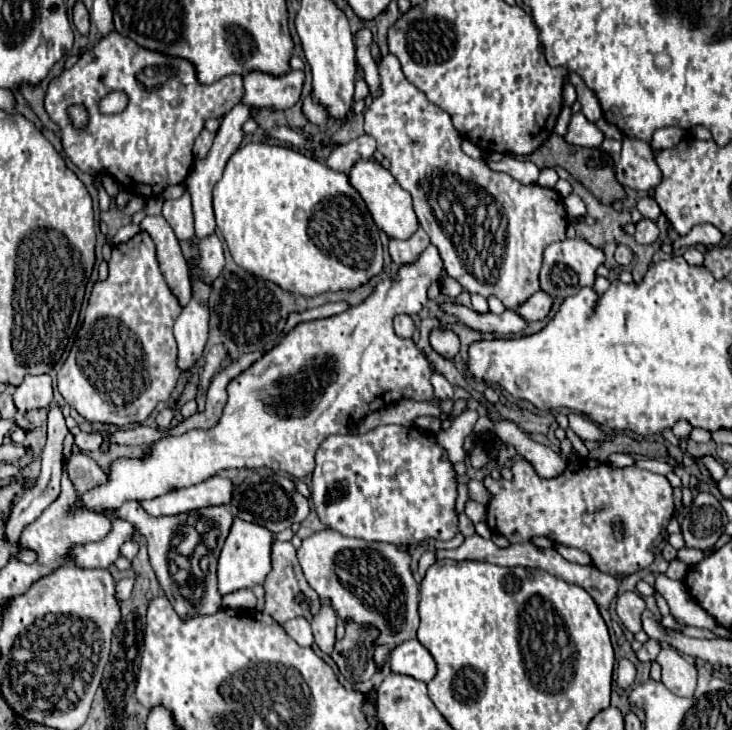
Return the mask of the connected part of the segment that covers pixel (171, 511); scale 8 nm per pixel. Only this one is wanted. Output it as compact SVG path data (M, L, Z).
M209 477L207 481L201 481L199 485L191 485L187 489L177 489L167 495L139 501L139 505L153 517L163 515L179 515L211 505L225 505L231 501L233 485L225 477Z

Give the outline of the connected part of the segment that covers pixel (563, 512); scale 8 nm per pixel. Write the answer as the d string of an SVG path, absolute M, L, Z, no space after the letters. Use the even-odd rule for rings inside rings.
M521 459L513 465L513 481L495 481L491 477L483 483L493 499L487 507L487 525L493 533L505 535L511 543L525 543L533 537L547 537L553 543L577 547L589 553L591 565L615 579L623 579L653 563L655 545L665 535L665 525L673 517L673 487L665 475L643 471L637 467L613 467L609 463L597 463L591 459L575 459L567 465L565 473L555 479L541 479L529 461ZM615 525L623 529L623 537L615 537Z

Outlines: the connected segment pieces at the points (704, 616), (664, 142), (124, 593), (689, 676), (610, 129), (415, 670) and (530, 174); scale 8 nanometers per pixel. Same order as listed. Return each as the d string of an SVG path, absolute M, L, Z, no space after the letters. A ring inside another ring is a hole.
M667 575L655 577L655 591L659 591L667 605L671 617L675 617L677 623L685 627L699 627L699 629L711 629L711 617L707 611L703 611L683 589L681 581L673 581Z
M663 127L663 129L657 129L651 137L651 147L655 151L659 149L669 149L669 147L675 147L679 141L683 139L683 131L679 127Z
M129 573L129 577L123 577L115 583L115 599L125 601L131 595L131 587L133 587L133 575Z
M661 649L657 663L661 665L661 681L671 693L679 697L691 697L695 693L697 669L685 661L676 649Z
M599 119L599 121L597 121L597 127L605 133L605 137L611 137L611 139L617 139L617 141L623 139L621 131L619 131L615 125L609 125L605 119Z
M411 639L399 643L391 651L391 671L411 675L423 683L429 683L435 677L437 667L431 653L417 639Z
M505 155L499 163L487 163L493 171L503 171L507 175L511 175L513 179L517 179L519 183L531 185L537 183L539 179L539 167L535 163L531 163L529 159L515 159L511 155Z

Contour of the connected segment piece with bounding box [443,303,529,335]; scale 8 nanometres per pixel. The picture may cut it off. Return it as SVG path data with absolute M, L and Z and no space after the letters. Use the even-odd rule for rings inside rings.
M443 305L443 309L449 313L449 315L455 315L459 317L465 325L469 325L471 329L477 329L477 331L489 331L489 333L497 333L497 335L517 335L521 333L529 323L519 317L515 311L505 311L503 315L493 315L493 313L487 313L487 315L479 315L475 313L473 309L467 309L463 305Z

